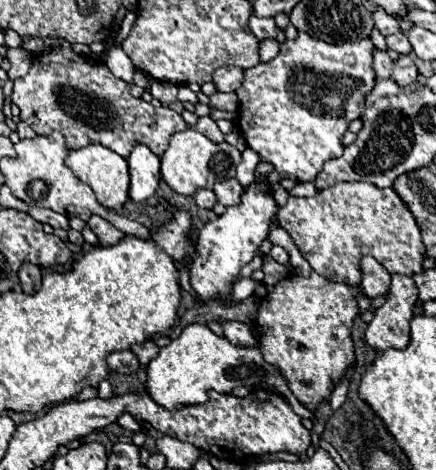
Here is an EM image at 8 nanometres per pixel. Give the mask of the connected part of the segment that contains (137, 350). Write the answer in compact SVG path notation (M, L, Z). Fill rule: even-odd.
M146 341L146 343L142 343L142 345L132 345L130 351L138 357L138 361L140 361L142 367L146 367L146 365L158 355L158 347L156 347L152 341Z

